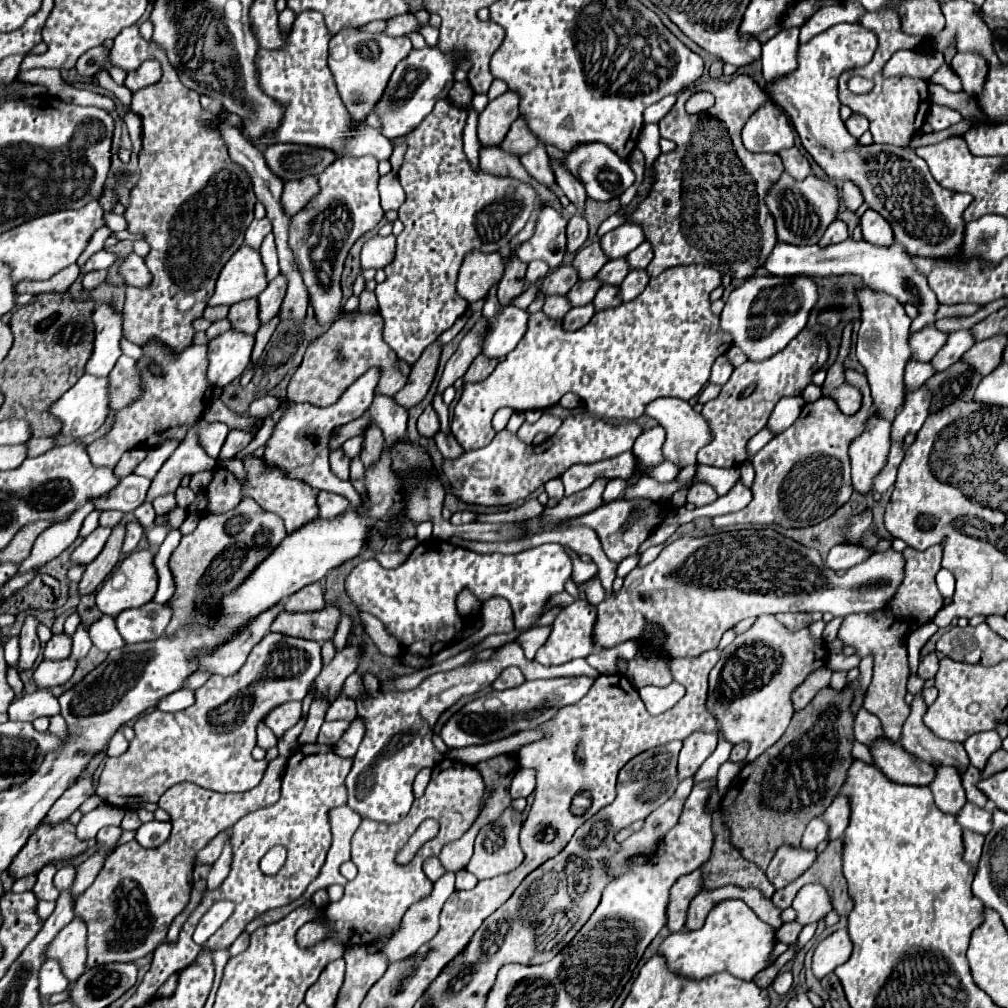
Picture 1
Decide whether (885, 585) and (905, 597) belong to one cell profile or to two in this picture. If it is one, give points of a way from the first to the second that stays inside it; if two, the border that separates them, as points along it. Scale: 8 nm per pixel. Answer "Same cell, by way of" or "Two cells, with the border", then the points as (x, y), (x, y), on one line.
Two cells, with the border (872, 610), (885, 606), (888, 598), (891, 598), (892, 594), (896, 593), (900, 582), (903, 582), (904, 579), (904, 564)

